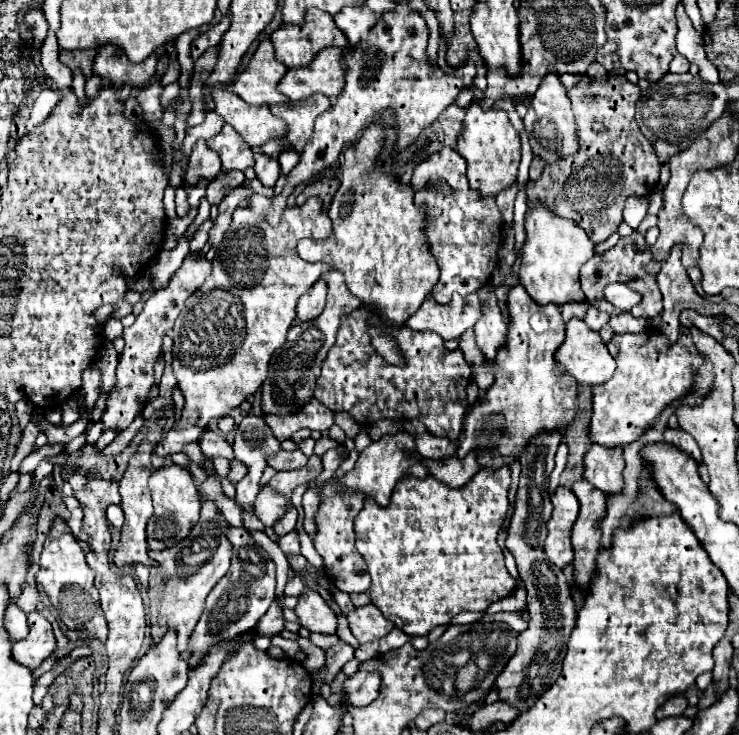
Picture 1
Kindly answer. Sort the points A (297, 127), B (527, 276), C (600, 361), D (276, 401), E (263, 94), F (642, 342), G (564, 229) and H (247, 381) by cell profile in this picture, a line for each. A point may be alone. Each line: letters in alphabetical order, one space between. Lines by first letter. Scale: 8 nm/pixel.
A
B G
C
D
E
F
H

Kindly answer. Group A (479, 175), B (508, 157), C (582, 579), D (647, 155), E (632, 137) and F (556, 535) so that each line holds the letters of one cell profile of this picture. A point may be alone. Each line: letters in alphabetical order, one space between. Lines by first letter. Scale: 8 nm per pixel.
A B
C
D E
F

